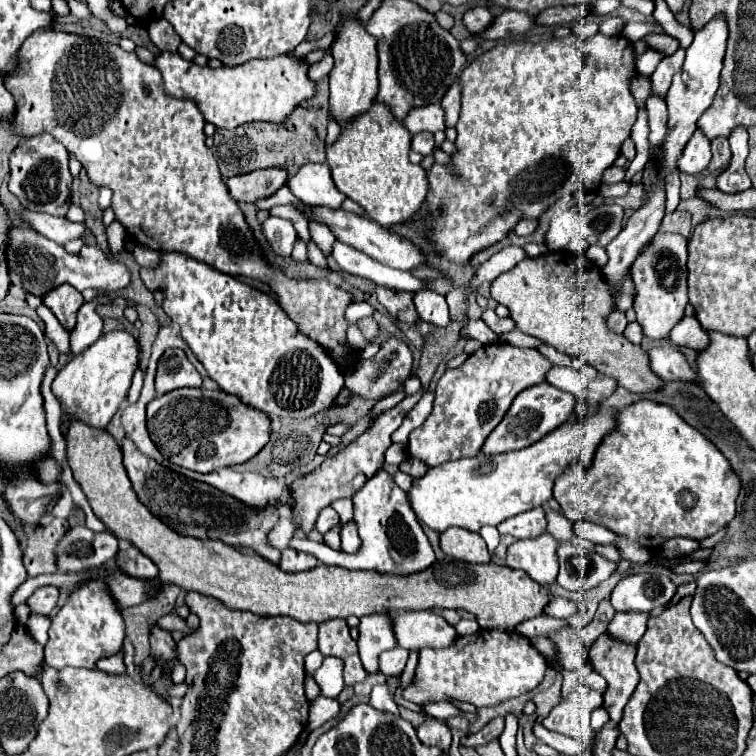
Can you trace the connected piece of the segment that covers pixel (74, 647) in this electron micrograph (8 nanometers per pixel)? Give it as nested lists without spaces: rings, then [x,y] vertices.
[[[88,581],[70,591],[66,605],[52,617],[48,629],[48,643],[44,647],[44,661],[48,667],[84,667],[96,669],[96,661],[112,657],[122,651],[124,639],[124,619],[118,611],[114,599],[108,595],[106,581]]]

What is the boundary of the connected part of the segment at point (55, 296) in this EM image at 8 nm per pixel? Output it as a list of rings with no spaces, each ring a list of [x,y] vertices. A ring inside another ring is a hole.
[[[60,285],[48,295],[44,295],[44,305],[56,315],[56,319],[66,331],[72,331],[72,327],[76,325],[76,311],[82,303],[82,293],[76,291],[72,285]]]

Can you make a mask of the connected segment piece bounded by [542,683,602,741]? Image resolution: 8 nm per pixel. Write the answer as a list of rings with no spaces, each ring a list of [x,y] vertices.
[[[580,683],[580,687],[576,687],[576,691],[568,699],[564,699],[550,711],[550,715],[542,721],[542,725],[548,731],[556,731],[576,741],[584,741],[584,735],[588,733],[592,707],[600,705],[602,705],[602,695]]]

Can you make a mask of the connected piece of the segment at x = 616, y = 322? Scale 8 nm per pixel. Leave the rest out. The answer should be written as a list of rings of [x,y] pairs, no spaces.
[[[616,307],[612,309],[612,313],[610,313],[610,317],[608,317],[608,327],[612,329],[612,331],[616,331],[616,333],[624,333],[624,329],[626,329],[626,317],[624,317],[624,313],[620,313]]]

